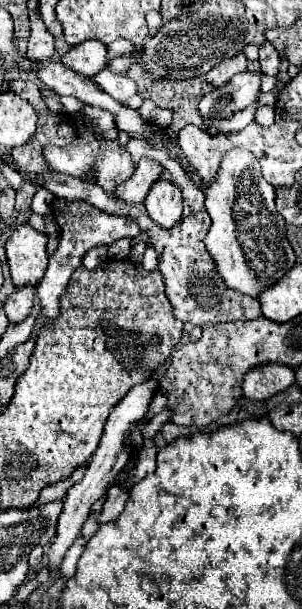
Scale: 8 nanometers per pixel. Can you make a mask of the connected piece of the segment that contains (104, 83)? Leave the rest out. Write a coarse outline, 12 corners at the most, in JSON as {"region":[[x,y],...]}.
{"region":[[103,68],[95,78],[97,86],[119,102],[137,94],[129,76],[111,74]]}

